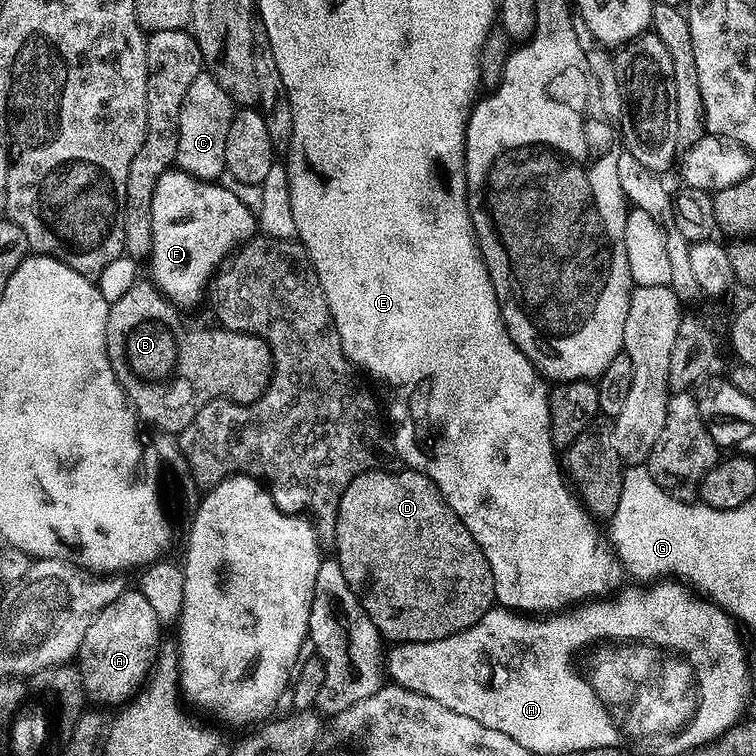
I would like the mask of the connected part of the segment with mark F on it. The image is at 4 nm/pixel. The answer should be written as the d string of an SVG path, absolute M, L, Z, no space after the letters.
M170 170L158 178L158 186L154 186L154 202L152 203L152 272L154 283L173 304L196 304L202 300L206 283L211 281L216 268L224 261L224 257L232 255L245 240L252 239L258 232L258 220L253 209L246 207L230 190L226 190L218 182L200 180L188 172Z

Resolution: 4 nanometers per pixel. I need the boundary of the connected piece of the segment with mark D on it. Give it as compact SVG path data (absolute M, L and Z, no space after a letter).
M377 470L363 472L346 486L346 490L340 496L338 502L338 514L336 515L336 543L334 545L334 559L342 566L342 574L350 586L350 590L358 598L362 610L374 622L374 626L380 631L381 637L392 644L417 644L418 642L438 642L442 638L450 638L454 634L464 632L470 626L478 623L483 616L496 604L496 591L494 590L494 574L490 570L490 562L486 562L486 554L474 542L474 534L466 530L462 518L450 510L446 498L434 486L430 478L426 478L420 472L411 470Z

